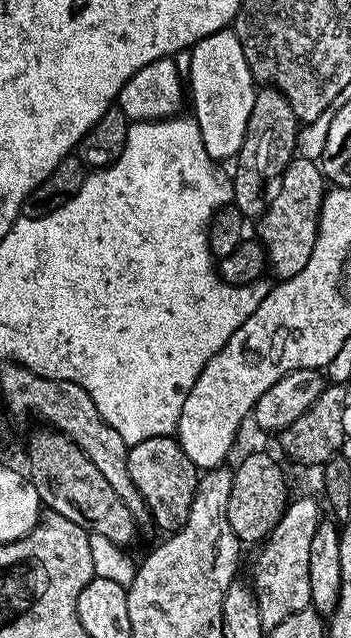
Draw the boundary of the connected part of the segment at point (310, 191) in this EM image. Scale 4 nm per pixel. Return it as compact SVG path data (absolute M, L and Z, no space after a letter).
M298 155L290 161L288 167L279 177L278 189L262 216L257 220L257 238L265 247L267 257L267 268L269 274L278 281L287 281L294 278L304 269L308 259L311 258L312 250L315 247L316 235L319 227L319 211L322 209L323 199L327 192L327 184L322 174L321 166L306 158L309 156Z

